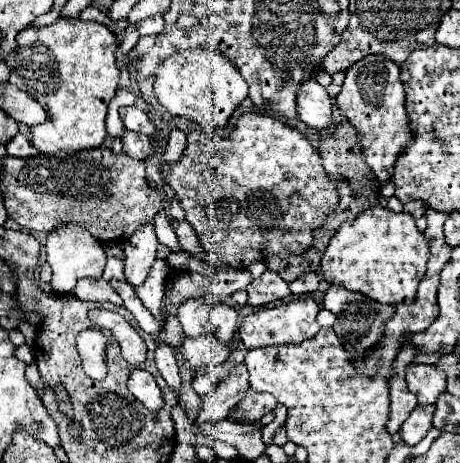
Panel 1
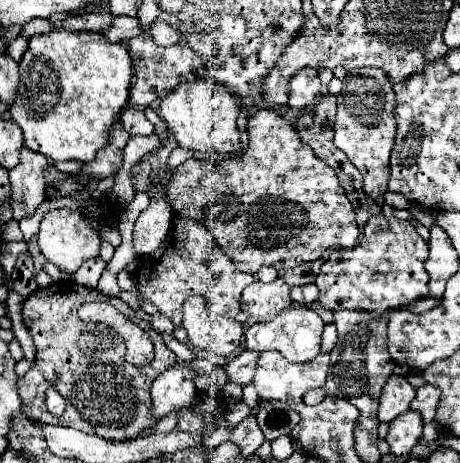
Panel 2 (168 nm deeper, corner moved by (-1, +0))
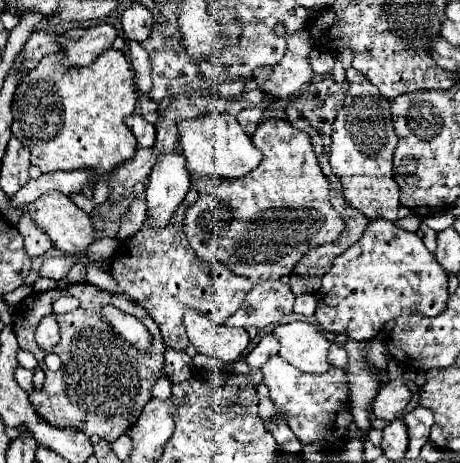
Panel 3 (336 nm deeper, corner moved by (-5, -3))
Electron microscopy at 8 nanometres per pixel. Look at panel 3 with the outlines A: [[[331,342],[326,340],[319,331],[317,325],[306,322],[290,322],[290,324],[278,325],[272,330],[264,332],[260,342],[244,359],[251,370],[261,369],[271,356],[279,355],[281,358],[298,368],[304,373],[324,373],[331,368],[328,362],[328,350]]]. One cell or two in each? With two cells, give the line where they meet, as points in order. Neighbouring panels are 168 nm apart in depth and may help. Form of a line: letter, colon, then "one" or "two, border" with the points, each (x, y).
A: two, border (272, 330), (272, 333), (278, 340), (278, 354)

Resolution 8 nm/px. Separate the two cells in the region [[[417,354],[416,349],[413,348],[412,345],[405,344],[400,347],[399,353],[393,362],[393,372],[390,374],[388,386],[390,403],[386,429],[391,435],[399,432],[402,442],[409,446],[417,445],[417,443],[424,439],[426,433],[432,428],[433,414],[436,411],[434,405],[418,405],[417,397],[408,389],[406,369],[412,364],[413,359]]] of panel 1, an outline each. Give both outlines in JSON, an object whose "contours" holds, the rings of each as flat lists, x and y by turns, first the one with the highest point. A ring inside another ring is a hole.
{"contours":[[[405,344,400,347,399,353,393,362,393,372,389,378,389,417,386,429,389,434,398,433,402,423,406,421,409,414,418,406,417,397,408,389,406,382,406,369,417,351,412,345]],[[418,405,413,409,398,431,405,445,417,445,424,439,426,433,432,428,432,419,435,411,436,407,434,405]]]}

